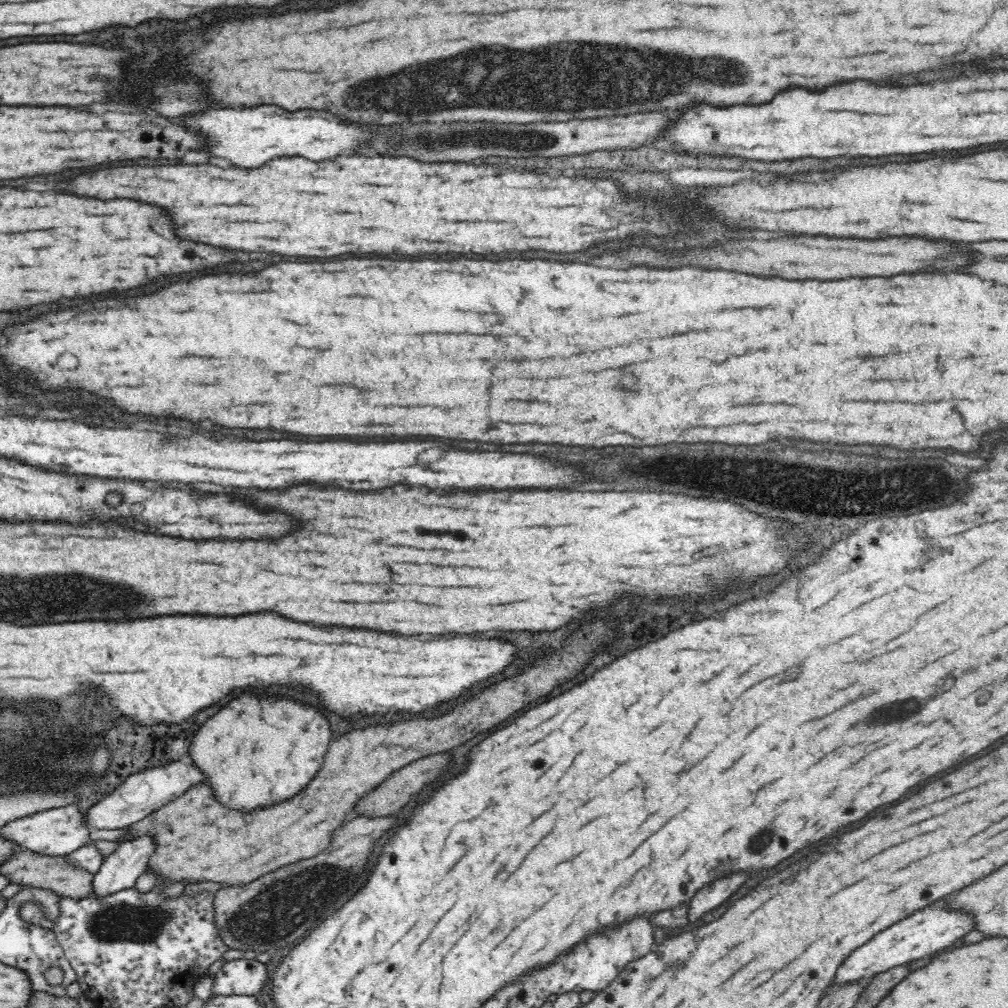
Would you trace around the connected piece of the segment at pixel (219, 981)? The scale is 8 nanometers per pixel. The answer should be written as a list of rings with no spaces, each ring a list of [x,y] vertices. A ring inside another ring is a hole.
[[[255,959],[225,962],[212,978],[212,996],[252,996],[268,980],[266,965]]]

